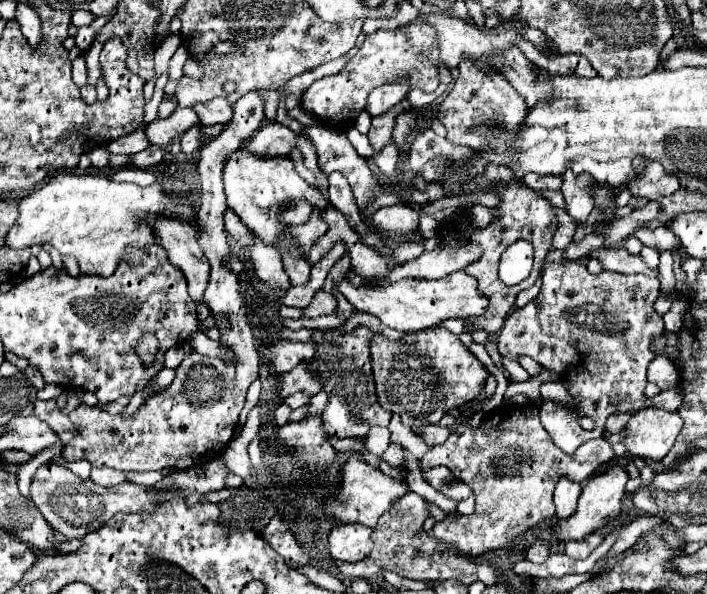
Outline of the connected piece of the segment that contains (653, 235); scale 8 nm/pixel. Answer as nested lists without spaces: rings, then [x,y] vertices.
[[[665,226],[655,228],[655,230],[651,230],[651,228],[637,228],[635,230],[635,238],[639,238],[645,246],[651,246],[651,248],[655,248],[659,252],[663,252],[663,250],[673,252],[673,250],[681,248],[679,240],[675,238],[675,234],[669,228],[665,228]]]

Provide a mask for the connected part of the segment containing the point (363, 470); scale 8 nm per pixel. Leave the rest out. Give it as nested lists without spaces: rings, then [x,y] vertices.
[[[351,454],[349,462],[345,464],[345,470],[343,470],[343,484],[339,488],[335,488],[335,494],[327,498],[327,504],[325,504],[325,512],[327,516],[331,518],[337,518],[341,522],[359,522],[359,524],[365,524],[369,528],[373,528],[379,520],[379,516],[393,508],[393,504],[409,492],[409,486],[407,486],[407,470],[401,470],[399,476],[387,476],[383,474],[379,468],[373,468],[365,462],[359,460],[357,454]]]

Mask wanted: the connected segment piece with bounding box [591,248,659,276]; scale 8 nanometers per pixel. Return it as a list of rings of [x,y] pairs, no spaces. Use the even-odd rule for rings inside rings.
[[[595,250],[591,252],[591,256],[595,256],[597,260],[601,260],[605,270],[613,270],[619,274],[647,274],[647,276],[659,276],[657,268],[647,268],[647,264],[643,264],[643,260],[639,256],[629,254],[627,250]]]

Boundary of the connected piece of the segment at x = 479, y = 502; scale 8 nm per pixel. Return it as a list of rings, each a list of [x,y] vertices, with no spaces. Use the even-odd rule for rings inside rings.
[[[505,408],[501,414],[495,412],[493,416],[485,418],[477,430],[471,430],[465,424],[459,425],[443,444],[429,448],[421,460],[421,466],[447,466],[455,478],[465,482],[475,492],[475,510],[471,516],[461,516],[459,512],[447,514],[443,522],[435,524],[433,536],[439,542],[455,546],[459,554],[469,558],[503,548],[519,534],[555,516],[553,488],[559,476],[583,482],[597,472],[599,464],[603,466],[613,458],[613,446],[605,438],[579,446],[575,454],[561,452],[551,442],[537,410],[529,408],[525,410],[525,416],[515,408]],[[499,426],[501,430],[493,430]]]

